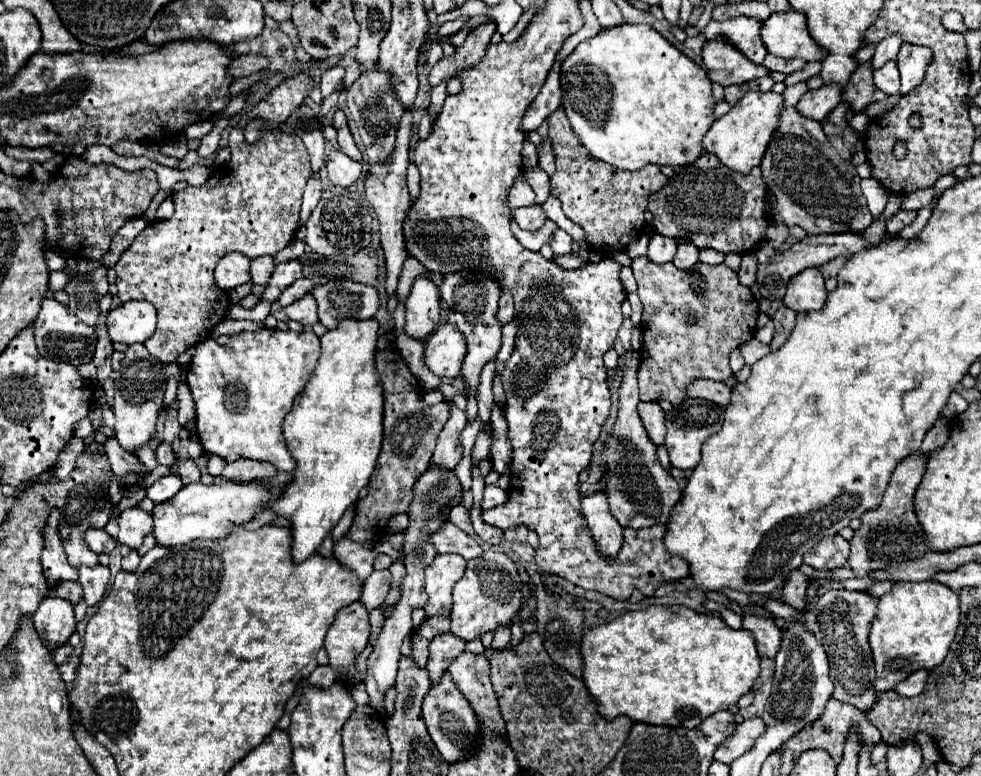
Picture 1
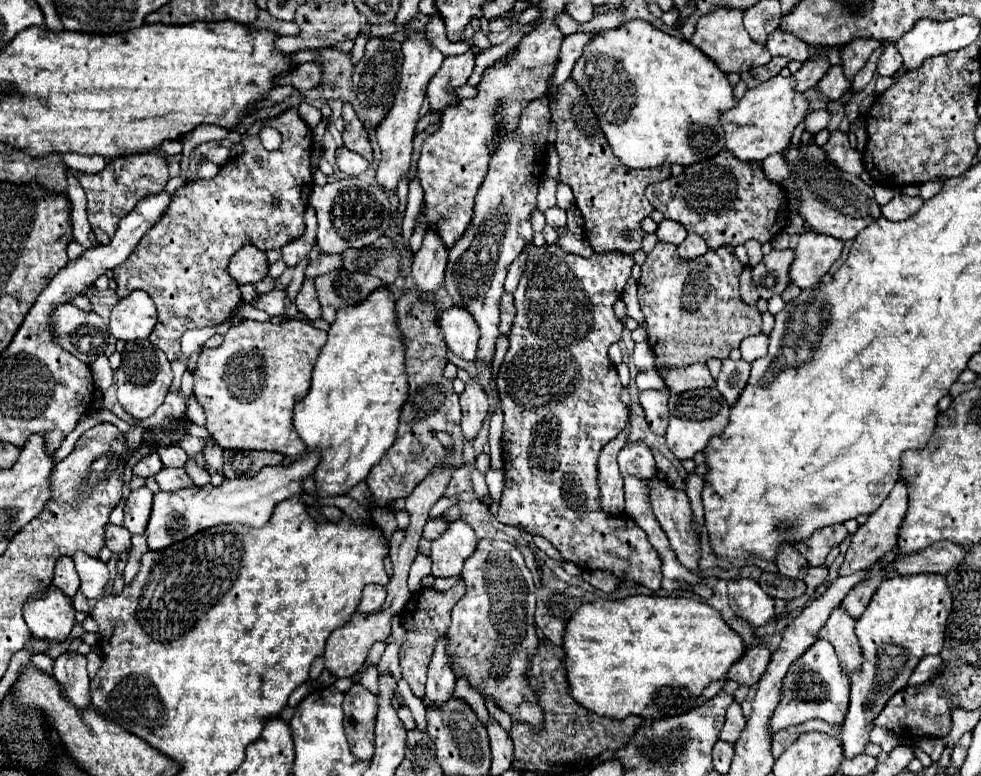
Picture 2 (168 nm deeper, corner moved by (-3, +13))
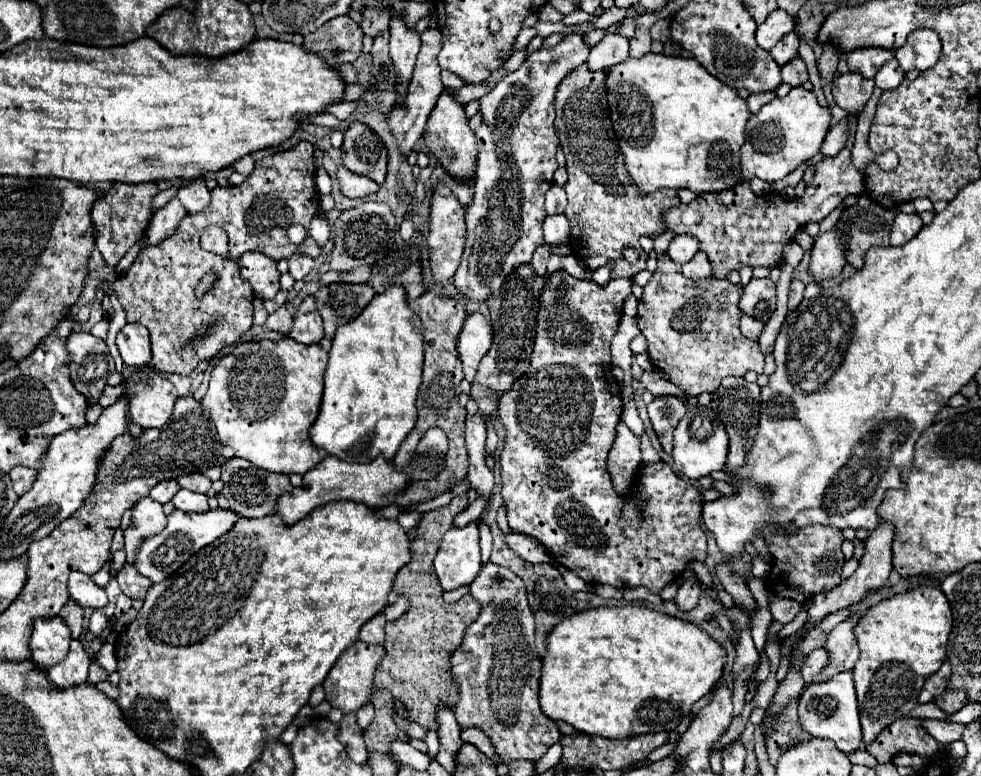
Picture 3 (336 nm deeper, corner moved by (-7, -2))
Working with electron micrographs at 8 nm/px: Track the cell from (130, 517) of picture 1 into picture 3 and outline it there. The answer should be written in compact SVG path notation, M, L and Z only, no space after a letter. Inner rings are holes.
M143 497L133 507L131 525L125 529L125 553L127 561L135 561L135 551L139 551L143 539L157 535L165 529L167 517L163 513L163 505Z

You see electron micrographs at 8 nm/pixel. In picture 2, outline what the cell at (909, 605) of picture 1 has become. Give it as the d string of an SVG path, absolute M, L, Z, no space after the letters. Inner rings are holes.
M911 574L883 580L865 612L855 624L861 644L863 664L851 680L851 704L841 728L845 758L863 752L869 742L873 720L885 708L887 700L903 690L917 662L927 654L939 654L945 638L945 624L951 614L951 592L941 574Z

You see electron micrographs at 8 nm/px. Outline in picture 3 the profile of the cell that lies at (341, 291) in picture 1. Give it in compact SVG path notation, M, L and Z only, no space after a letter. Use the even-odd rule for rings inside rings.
M333 283L325 285L315 293L317 311L325 323L325 337L333 339L337 327L353 321L375 297L369 285L347 285Z

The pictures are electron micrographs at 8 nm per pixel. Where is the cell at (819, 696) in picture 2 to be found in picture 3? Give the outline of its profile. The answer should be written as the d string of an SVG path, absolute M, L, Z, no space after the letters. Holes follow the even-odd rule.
M841 671L823 683L811 683L805 687L799 697L799 725L803 725L803 731L811 733L813 737L835 741L837 749L843 753L853 753L861 747L859 707L851 671Z

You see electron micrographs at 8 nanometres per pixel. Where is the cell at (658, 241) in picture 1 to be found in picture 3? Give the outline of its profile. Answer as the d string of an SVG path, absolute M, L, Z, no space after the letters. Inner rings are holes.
M675 235L675 237L671 239L671 243L669 243L667 255L669 255L675 263L683 265L683 263L687 263L697 251L699 251L699 243L697 243L695 237L691 237L691 235Z

